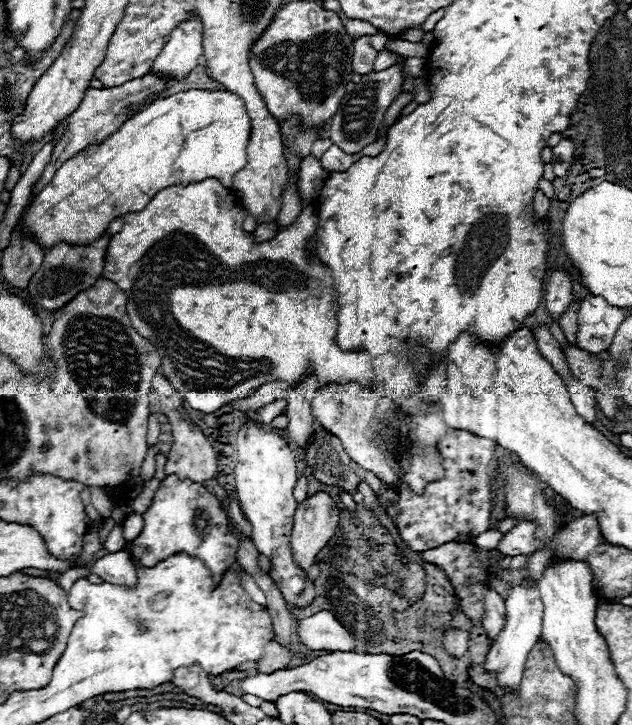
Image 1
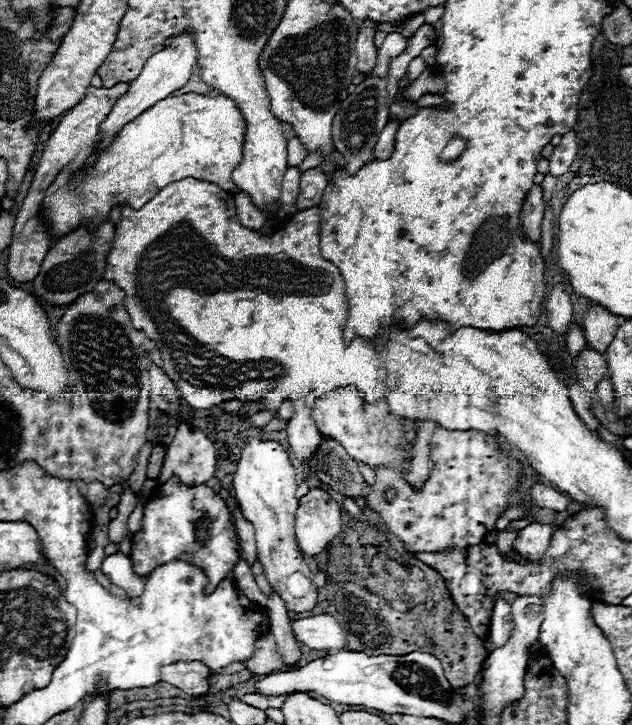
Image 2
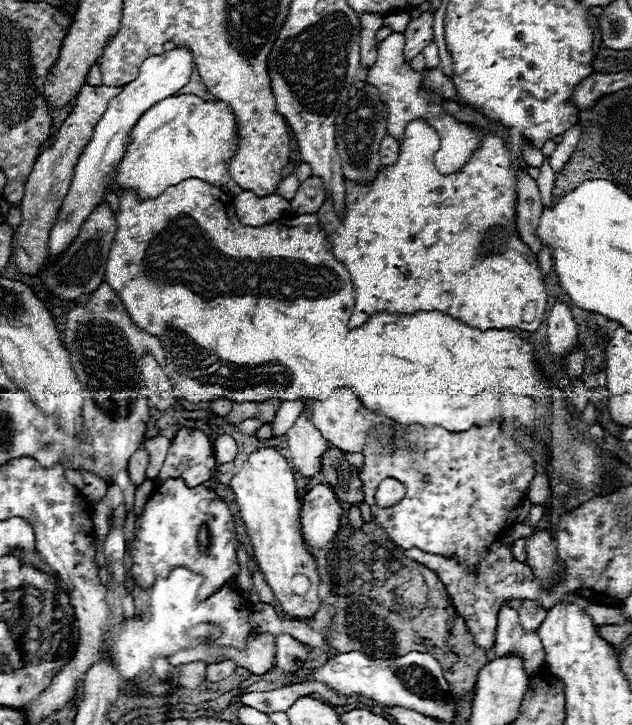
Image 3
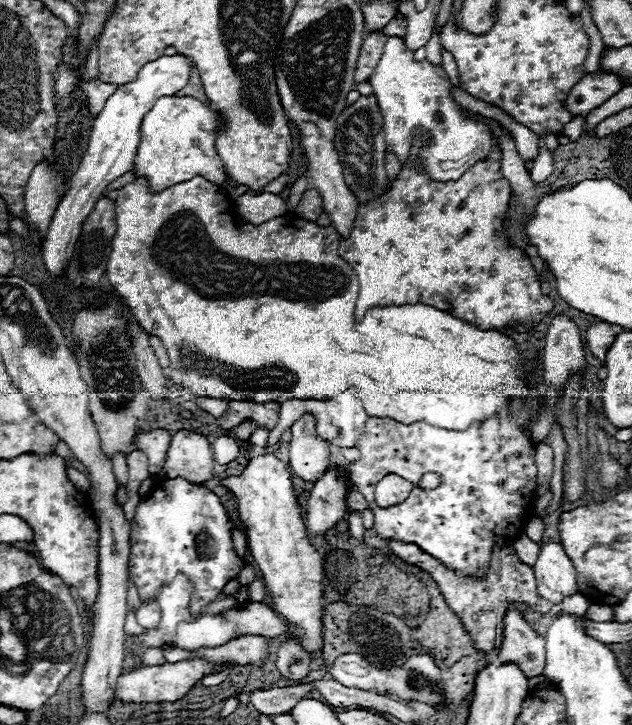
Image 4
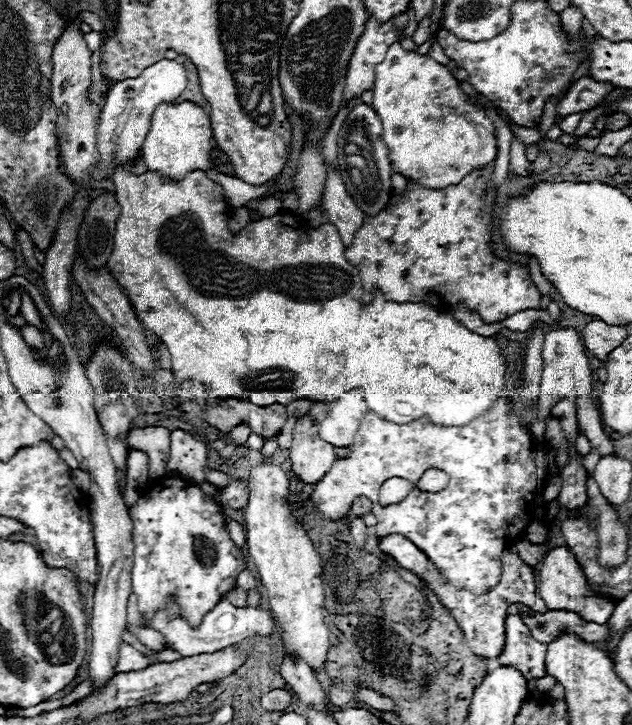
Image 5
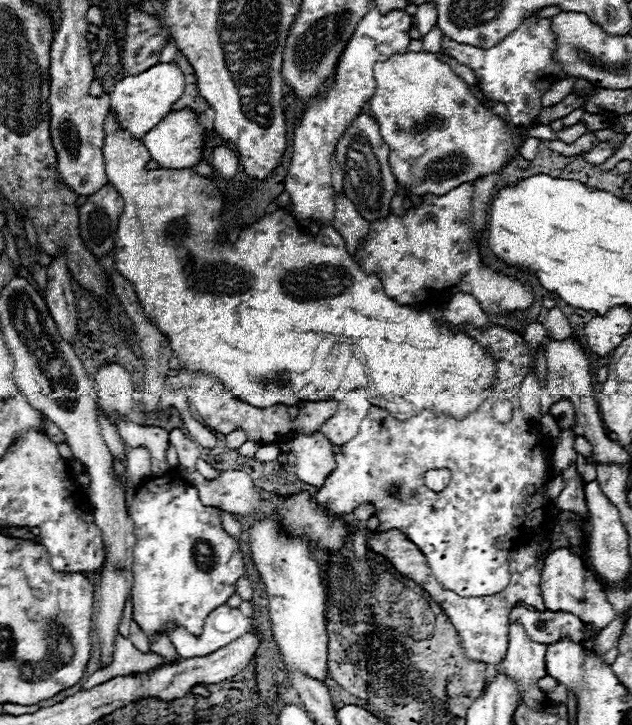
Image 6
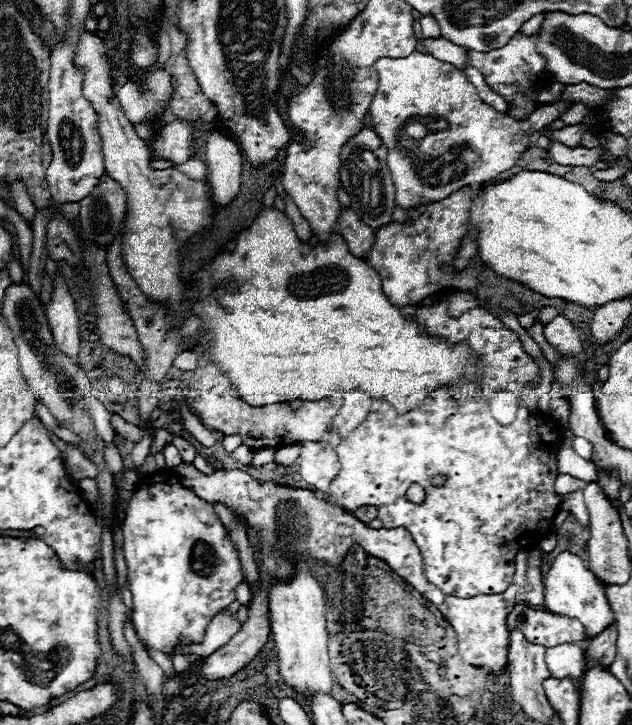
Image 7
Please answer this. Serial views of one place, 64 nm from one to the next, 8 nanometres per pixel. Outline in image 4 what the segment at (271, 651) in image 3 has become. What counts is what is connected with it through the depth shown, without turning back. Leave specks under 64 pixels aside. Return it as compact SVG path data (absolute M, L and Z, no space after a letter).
M242 636L218 648L198 648L194 652L174 648L164 652L164 658L170 664L190 660L190 658L204 658L216 664L232 662L236 666L264 666L268 660L268 644L270 640L266 636Z

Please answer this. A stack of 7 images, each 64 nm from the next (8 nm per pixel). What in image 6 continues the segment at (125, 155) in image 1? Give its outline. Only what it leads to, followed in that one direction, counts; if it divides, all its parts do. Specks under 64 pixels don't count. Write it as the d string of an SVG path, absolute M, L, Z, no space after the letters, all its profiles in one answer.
M190 108L182 110L170 110L144 138L142 144L150 152L150 160L158 164L158 168L164 170L184 170L184 168L194 168L202 162L204 146L206 146L206 128L200 124L200 118L196 112Z

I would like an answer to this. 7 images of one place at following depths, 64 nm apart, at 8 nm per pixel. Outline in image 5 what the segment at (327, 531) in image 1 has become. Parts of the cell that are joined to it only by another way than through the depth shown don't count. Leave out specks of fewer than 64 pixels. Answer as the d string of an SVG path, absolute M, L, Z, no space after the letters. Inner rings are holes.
M498 336L498 342L506 352L508 382L506 382L504 396L494 404L490 412L486 412L480 418L474 418L468 426L462 426L462 428L434 426L430 424L428 418L420 418L408 424L396 424L376 416L374 412L366 412L364 422L352 442L352 448L354 448L352 456L344 460L336 460L330 472L324 474L324 478L316 484L314 492L310 494L314 510L322 520L346 518L350 512L352 500L356 496L366 496L372 502L372 514L378 518L378 524L376 524L378 536L402 534L404 538L414 542L442 570L446 580L450 580L458 588L464 586L474 594L482 594L484 590L488 590L500 580L500 554L508 544L514 544L516 540L526 538L524 530L528 528L528 524L532 524L534 502L547 480L547 474L543 473L543 469L535 461L536 444L532 434L526 432L526 428L520 426L518 418L510 412L508 392L514 390L514 384L518 380L518 370L522 366L520 348L516 342L510 344L502 336ZM430 468L438 468L448 474L450 480L442 492L422 492L414 488L400 504L380 506L378 492L386 478L400 476L416 484L422 478L422 474Z

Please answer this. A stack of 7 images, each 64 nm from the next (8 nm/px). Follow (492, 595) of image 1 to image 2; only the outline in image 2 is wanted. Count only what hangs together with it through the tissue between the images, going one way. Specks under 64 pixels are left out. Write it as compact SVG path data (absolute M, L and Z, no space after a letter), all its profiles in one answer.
M496 596L494 608L492 608L492 618L488 626L488 638L490 638L490 648L502 646L512 630L512 616L510 616L510 604Z

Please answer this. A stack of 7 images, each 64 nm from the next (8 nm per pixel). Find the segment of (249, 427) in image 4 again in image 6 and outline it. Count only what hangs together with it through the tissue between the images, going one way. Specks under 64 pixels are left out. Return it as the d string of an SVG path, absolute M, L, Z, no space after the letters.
M237 429L226 436L226 446L230 449L238 449L247 441L247 435L242 429Z

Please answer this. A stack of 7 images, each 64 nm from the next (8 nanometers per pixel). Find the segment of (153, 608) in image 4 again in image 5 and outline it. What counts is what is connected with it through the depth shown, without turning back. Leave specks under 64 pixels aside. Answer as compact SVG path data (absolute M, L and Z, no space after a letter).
M222 598L204 618L202 624L198 628L192 628L186 620L174 620L168 622L164 612L156 612L152 616L152 620L148 624L144 624L148 628L158 630L160 634L164 634L168 646L172 650L178 650L182 656L196 656L196 654L208 654L208 652L216 652L222 650L234 642L240 642L244 638L258 638L258 636L270 636L276 630L276 622L270 616L268 610L264 608L236 608L232 606L226 598Z

